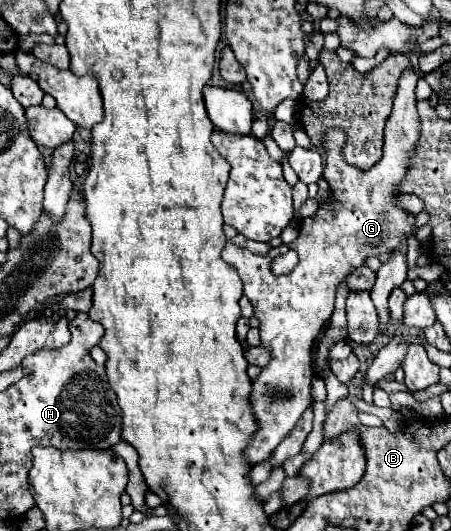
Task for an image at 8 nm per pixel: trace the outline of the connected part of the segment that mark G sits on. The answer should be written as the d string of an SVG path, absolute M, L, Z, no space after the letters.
M410 68L400 76L398 92L390 120L386 122L388 140L384 156L370 170L362 172L342 160L342 144L346 134L342 130L330 130L326 134L326 168L324 180L332 188L332 196L320 204L318 212L302 220L300 234L294 240L292 248L298 252L300 262L296 268L284 276L276 276L270 268L272 260L284 254L288 248L272 248L266 256L252 254L250 250L234 244L226 244L222 260L230 264L242 284L244 296L254 306L254 316L260 320L260 340L262 346L270 352L272 360L262 368L260 376L252 382L250 408L256 416L258 430L250 438L250 446L244 450L244 456L250 464L260 464L268 460L274 448L294 430L296 422L304 410L312 404L310 384L314 378L312 350L314 340L322 332L322 326L332 316L336 286L358 266L364 264L364 258L378 256L380 252L390 252L402 246L408 234L414 234L414 216L398 208L394 196L394 184L402 180L408 168L408 156L414 150L420 132L420 120L416 114L416 88L418 76Z

